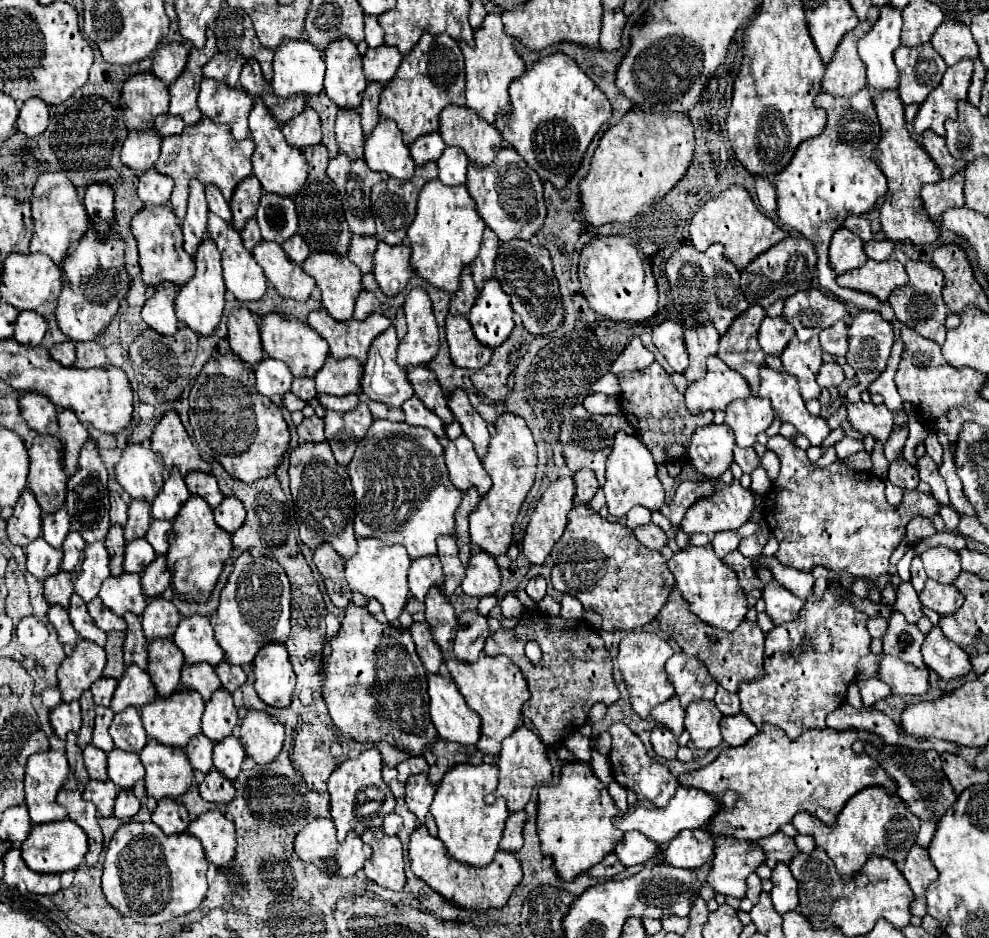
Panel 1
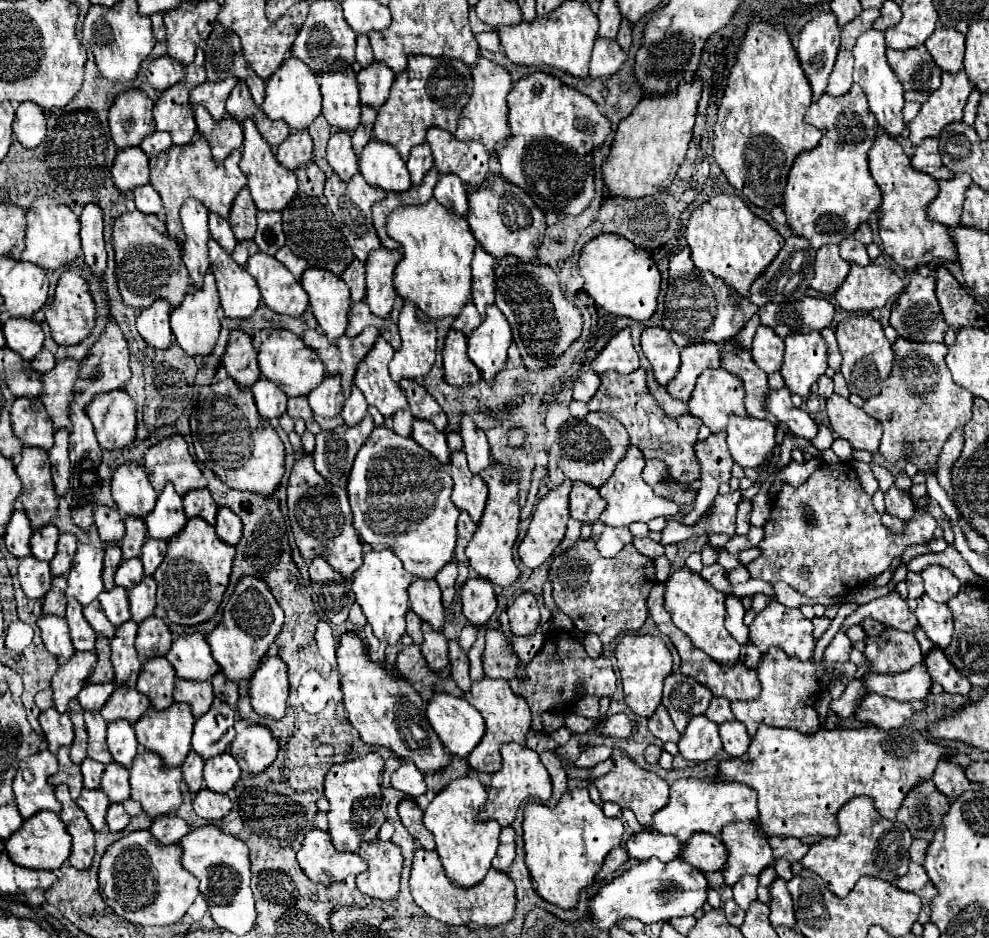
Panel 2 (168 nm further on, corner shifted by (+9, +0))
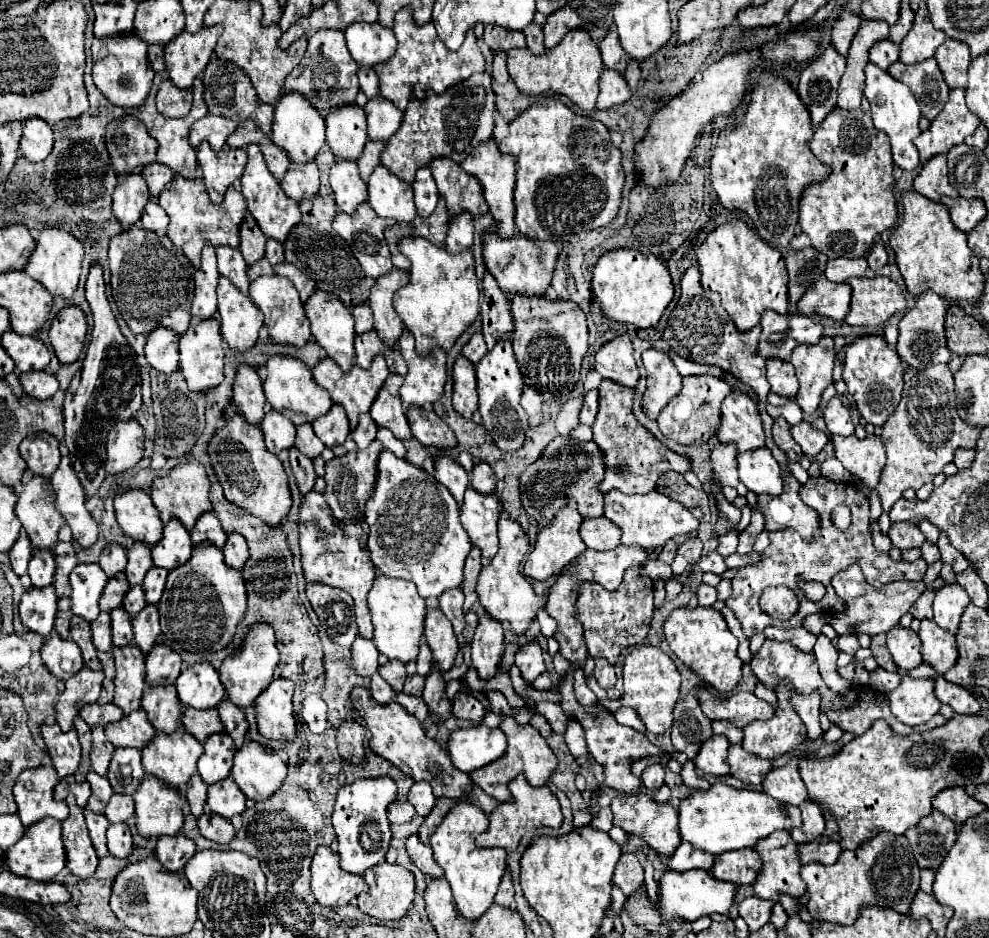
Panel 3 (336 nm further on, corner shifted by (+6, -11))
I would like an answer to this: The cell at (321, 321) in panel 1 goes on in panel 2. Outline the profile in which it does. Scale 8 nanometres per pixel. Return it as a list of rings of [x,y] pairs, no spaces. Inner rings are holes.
[[[365,328],[365,332],[361,332],[361,336],[355,336],[355,338],[343,336],[337,342],[325,340],[325,334],[319,330],[305,330],[303,342],[323,360],[327,374],[341,376],[343,392],[345,392],[345,396],[349,396],[351,388],[353,388],[353,376],[357,372],[357,366],[367,356],[367,352],[373,348],[377,338],[379,338],[377,328]]]

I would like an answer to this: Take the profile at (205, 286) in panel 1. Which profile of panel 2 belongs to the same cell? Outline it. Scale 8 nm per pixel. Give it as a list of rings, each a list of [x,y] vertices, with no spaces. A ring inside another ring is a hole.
[[[207,272],[205,284],[201,290],[191,288],[189,296],[185,296],[181,308],[171,312],[171,328],[175,334],[175,342],[187,352],[187,356],[209,356],[219,338],[219,296],[213,274]]]

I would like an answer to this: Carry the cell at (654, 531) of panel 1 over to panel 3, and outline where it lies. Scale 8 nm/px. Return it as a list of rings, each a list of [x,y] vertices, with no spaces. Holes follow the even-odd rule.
[[[654,559],[654,561],[646,561],[646,563],[644,563],[644,569],[646,569],[646,575],[648,575],[652,581],[666,581],[666,579],[672,577],[672,569],[670,569],[670,565],[660,563],[658,559]]]

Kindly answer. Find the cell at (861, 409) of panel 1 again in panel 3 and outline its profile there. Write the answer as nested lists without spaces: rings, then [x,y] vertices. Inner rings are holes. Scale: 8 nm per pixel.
[[[866,435],[864,439],[852,437],[832,437],[836,459],[852,473],[856,475],[868,489],[874,489],[878,485],[882,467],[886,463],[886,451],[884,443],[878,435]]]

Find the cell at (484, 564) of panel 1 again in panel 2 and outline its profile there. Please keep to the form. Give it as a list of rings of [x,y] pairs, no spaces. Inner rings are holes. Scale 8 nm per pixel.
[[[469,578],[461,586],[461,602],[463,602],[463,616],[477,632],[489,624],[497,608],[493,586],[477,578]]]

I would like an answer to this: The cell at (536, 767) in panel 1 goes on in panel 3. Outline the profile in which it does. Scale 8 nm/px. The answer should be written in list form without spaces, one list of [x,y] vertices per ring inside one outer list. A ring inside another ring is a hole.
[[[518,775],[514,779],[512,785],[508,785],[512,799],[508,803],[500,803],[492,813],[490,813],[490,827],[486,829],[486,833],[478,835],[476,845],[478,847],[504,847],[508,853],[512,853],[520,839],[532,831],[534,827],[542,827],[542,825],[550,825],[550,827],[560,827],[562,825],[562,811],[560,811],[560,803],[556,799],[556,795],[552,795],[552,791],[544,785],[544,787],[532,787],[524,775]]]

